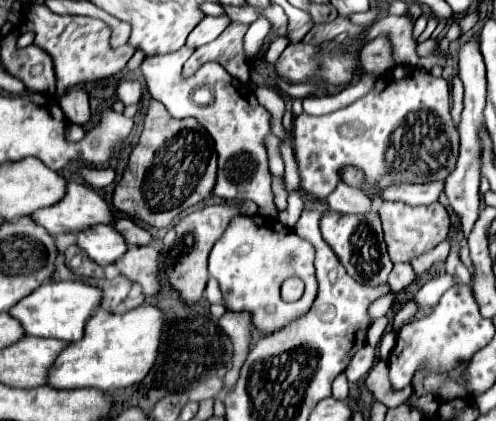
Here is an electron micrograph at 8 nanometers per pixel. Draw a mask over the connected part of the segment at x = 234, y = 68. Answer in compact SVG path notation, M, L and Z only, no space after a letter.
M241 23L227 25L227 29L215 41L201 45L193 51L193 55L183 65L183 75L193 75L207 61L217 61L229 71L229 75L233 75L241 83L249 83L249 65L241 51L243 35L247 29L249 25Z

